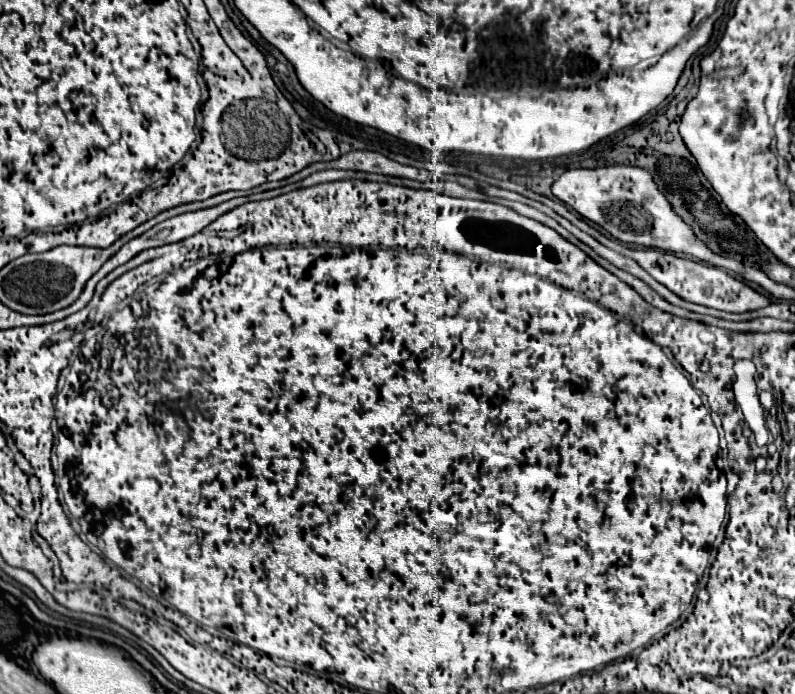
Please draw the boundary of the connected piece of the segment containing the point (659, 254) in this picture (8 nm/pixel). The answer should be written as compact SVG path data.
M620 241L612 243L604 243L606 247L622 253L624 257L634 259L640 267L644 267L656 281L660 281L662 285L666 285L670 291L674 291L678 297L692 301L692 303L700 303L706 307L714 307L714 309L724 309L724 311L754 311L760 307L766 307L770 303L770 299L762 293L758 293L756 289L748 287L744 281L732 277L730 273L726 273L724 269L712 267L712 265L704 265L686 257L676 257L674 253L666 253L660 249L630 249L626 245L622 245Z

